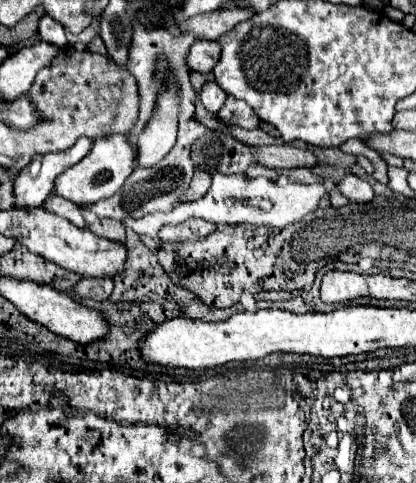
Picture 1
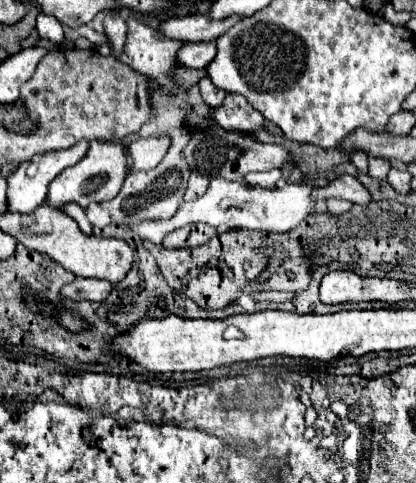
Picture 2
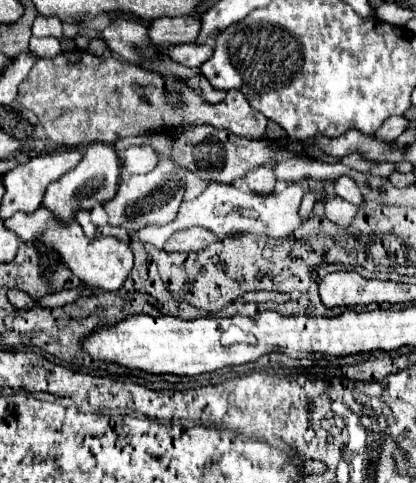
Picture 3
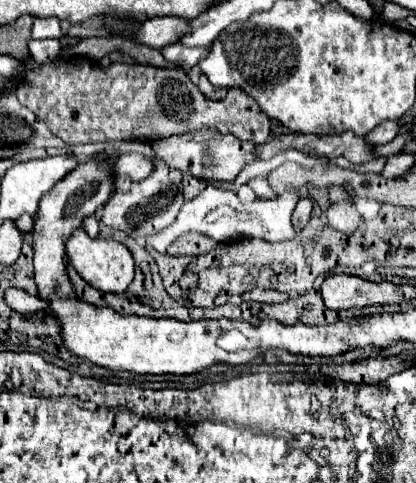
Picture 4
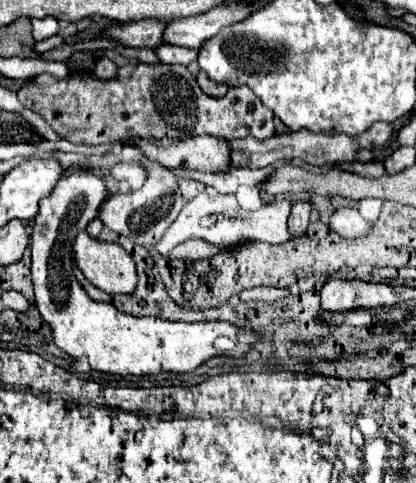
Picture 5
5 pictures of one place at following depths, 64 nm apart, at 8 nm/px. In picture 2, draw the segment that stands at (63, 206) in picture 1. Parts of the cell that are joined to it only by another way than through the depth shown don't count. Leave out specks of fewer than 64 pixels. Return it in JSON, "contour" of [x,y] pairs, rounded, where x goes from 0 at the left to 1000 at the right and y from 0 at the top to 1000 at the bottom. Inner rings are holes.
{"contour":[[[154,422],[154,431],[144,431],[144,435],[159,439],[159,447],[173,447],[173,455],[188,460],[188,468],[192,468],[192,476],[197,476],[202,484],[221,484],[221,468],[216,468],[202,435],[197,435],[188,422]]]}

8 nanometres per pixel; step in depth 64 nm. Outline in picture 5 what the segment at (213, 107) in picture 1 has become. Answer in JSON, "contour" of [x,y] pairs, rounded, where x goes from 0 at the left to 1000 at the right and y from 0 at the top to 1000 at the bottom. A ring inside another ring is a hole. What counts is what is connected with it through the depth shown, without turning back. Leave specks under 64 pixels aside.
{"contour":[[[481,149],[471,166],[476,166],[476,178],[486,182],[486,190],[500,195],[500,199],[510,199],[510,203],[534,203],[548,190],[543,174],[519,174],[519,170],[500,166],[500,157],[490,149]]]}

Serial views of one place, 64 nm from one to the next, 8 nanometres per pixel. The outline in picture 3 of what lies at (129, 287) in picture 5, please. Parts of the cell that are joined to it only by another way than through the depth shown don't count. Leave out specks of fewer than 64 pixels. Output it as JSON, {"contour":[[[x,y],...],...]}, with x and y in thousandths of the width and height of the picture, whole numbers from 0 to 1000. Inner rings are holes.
{"contour":[[[96,427],[77,443],[48,439],[38,447],[24,447],[19,455],[10,455],[10,468],[19,476],[38,480],[38,489],[53,501],[96,505],[96,509],[125,518],[197,584],[231,588],[245,600],[284,600],[317,559],[317,518],[303,501],[293,501],[284,493],[264,493],[264,489],[207,493],[183,455],[163,455],[163,460],[135,455],[135,447],[125,447],[125,439],[115,439],[106,427]]]}

